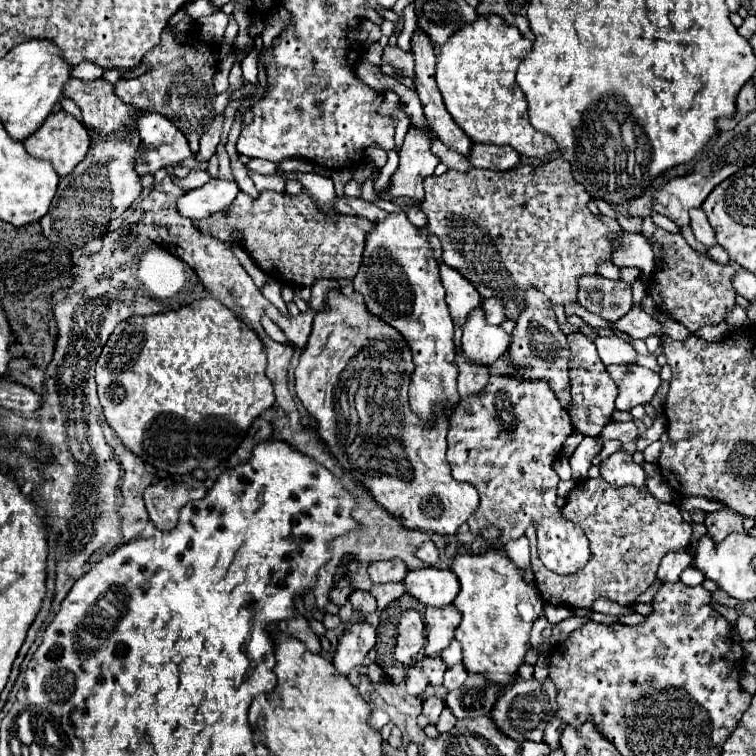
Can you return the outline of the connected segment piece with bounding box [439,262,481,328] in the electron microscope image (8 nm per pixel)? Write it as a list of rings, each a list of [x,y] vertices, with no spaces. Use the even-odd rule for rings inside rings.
[[[443,262],[439,266],[439,274],[447,292],[447,306],[449,306],[453,324],[463,328],[467,316],[481,304],[481,296],[457,270],[449,268]]]

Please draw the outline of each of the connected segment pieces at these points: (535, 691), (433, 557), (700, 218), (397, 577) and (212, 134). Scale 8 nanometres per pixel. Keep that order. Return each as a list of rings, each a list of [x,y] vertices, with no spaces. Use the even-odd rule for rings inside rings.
[[[519,678],[513,682],[513,686],[503,690],[503,694],[499,696],[499,700],[491,712],[491,718],[501,728],[501,732],[505,732],[509,738],[513,738],[517,742],[523,742],[523,740],[541,742],[543,730],[557,708],[555,698],[557,698],[557,686],[553,684],[551,678],[545,678],[543,682],[539,682],[537,678],[531,678],[531,680]]]
[[[429,540],[429,542],[421,544],[421,548],[417,550],[417,556],[419,556],[423,562],[427,562],[427,564],[433,566],[433,564],[437,564],[437,560],[439,560],[439,550],[437,550],[435,542]]]
[[[693,208],[693,212],[689,212],[689,214],[691,214],[691,230],[693,230],[695,238],[701,244],[705,244],[707,248],[715,246],[715,230],[709,226],[705,212],[701,208]]]
[[[401,560],[389,562],[373,562],[369,566],[369,578],[373,584],[387,584],[387,582],[403,582],[407,574],[407,566]]]
[[[217,114],[215,120],[211,122],[209,130],[201,136],[201,150],[197,154],[197,160],[209,160],[211,154],[215,152],[219,140],[221,140],[221,128],[223,128],[223,120],[225,120],[225,114]]]

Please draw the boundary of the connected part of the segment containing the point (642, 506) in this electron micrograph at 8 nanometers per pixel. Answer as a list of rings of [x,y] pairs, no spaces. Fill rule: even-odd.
[[[603,478],[577,482],[561,512],[567,520],[581,526],[589,540],[591,558],[581,572],[559,576],[547,570],[537,558],[535,528],[525,532],[531,544],[531,570],[537,590],[547,604],[555,606],[591,608],[601,598],[629,606],[655,582],[661,558],[669,552],[681,552],[691,544],[691,526],[681,518],[677,506],[653,498],[649,492],[635,492],[635,488],[613,488]]]

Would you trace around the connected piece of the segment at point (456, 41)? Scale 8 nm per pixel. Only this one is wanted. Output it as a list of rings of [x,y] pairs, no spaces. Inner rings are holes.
[[[499,16],[475,20],[473,26],[457,32],[437,54],[437,84],[447,112],[475,144],[511,146],[521,156],[547,158],[559,148],[549,134],[541,134],[527,120],[527,102],[515,82],[517,66],[531,54],[533,44]]]

